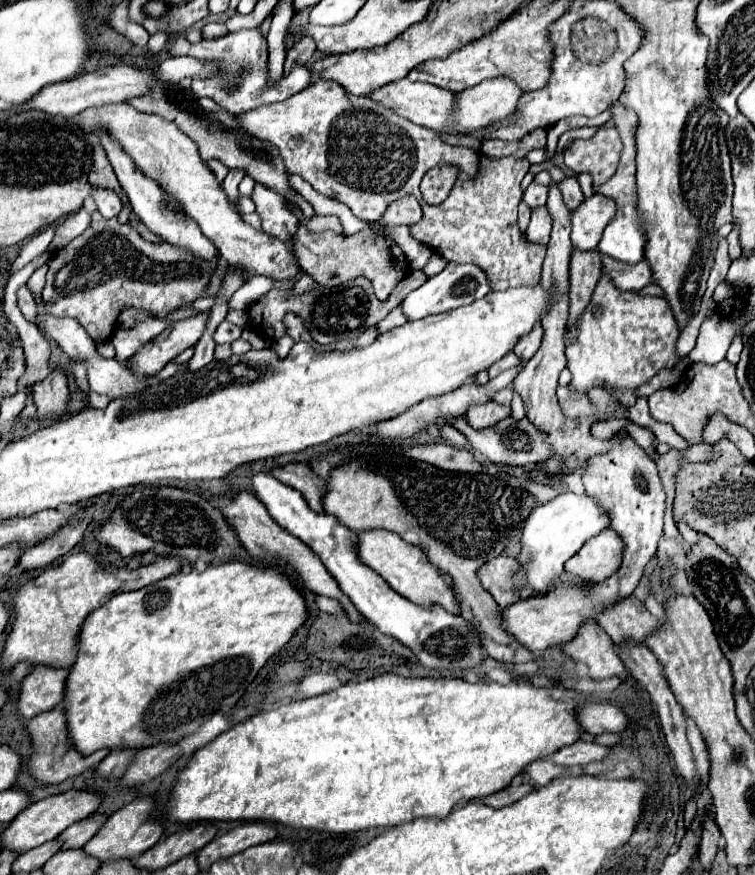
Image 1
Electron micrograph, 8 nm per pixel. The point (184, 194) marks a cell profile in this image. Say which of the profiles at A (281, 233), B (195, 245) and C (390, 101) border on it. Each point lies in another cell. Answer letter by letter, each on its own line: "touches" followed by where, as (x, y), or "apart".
A: touches (279, 239)
B: touches (160, 186)
C: apart

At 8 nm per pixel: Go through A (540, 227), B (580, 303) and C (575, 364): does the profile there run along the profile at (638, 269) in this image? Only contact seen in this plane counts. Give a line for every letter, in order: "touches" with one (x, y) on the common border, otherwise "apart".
A: apart
B: touches (601, 263)
C: touches (615, 286)

